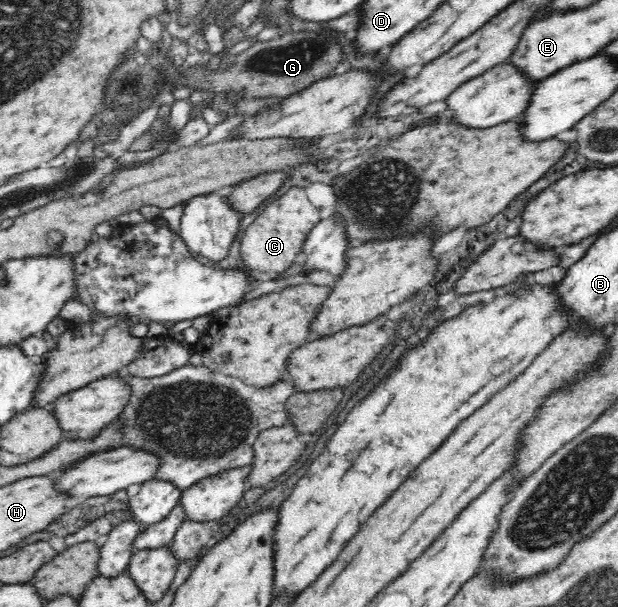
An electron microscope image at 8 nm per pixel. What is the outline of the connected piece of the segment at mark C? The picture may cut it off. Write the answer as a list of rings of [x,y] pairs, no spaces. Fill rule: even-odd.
[[[292,186],[283,195],[275,196],[274,201],[264,206],[264,210],[247,226],[240,240],[239,256],[248,273],[284,273],[299,258],[306,236],[321,221],[320,218],[321,211],[312,206],[304,187]]]

